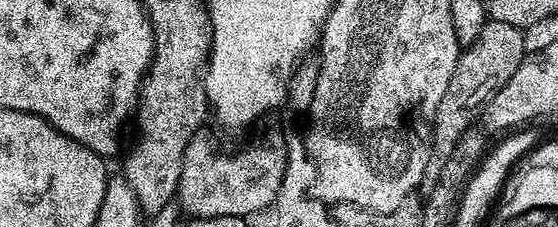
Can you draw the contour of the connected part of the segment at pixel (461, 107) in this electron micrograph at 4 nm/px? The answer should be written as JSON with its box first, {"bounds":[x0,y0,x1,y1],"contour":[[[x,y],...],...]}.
{"bounds":[418,20,528,195],"contour":[[[488,20],[487,26],[477,37],[477,43],[466,46],[457,59],[457,67],[453,67],[453,79],[449,79],[449,87],[445,87],[445,95],[441,103],[437,103],[435,121],[431,124],[431,154],[425,163],[425,171],[419,180],[418,192],[426,195],[437,187],[437,179],[441,179],[441,171],[449,155],[453,155],[453,147],[457,147],[457,139],[463,132],[472,128],[480,120],[483,109],[513,79],[513,71],[521,67],[523,58],[528,56],[527,41],[524,30],[513,27],[509,23]]]}

